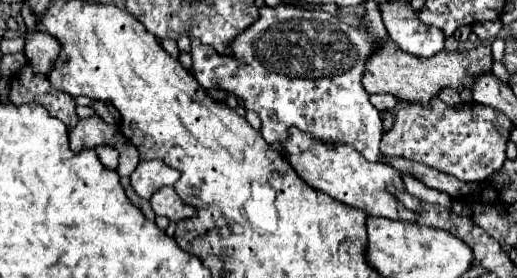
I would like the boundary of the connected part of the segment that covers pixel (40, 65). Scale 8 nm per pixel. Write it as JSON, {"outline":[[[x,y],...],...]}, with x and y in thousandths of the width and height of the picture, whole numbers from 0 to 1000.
{"outline":[[[56,115],[48,129],[44,194],[52,201],[52,223],[64,245],[64,259],[91,266],[99,230],[103,230],[103,216],[114,194],[114,180],[118,180],[118,158],[99,122]]]}

